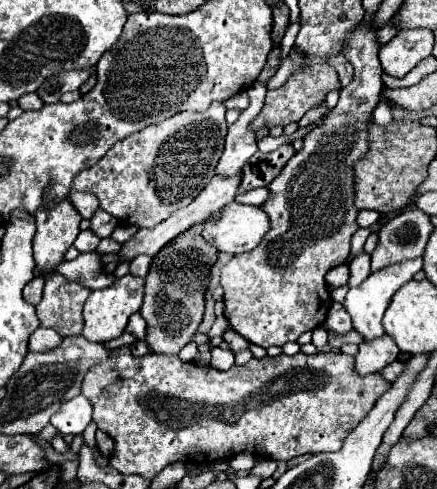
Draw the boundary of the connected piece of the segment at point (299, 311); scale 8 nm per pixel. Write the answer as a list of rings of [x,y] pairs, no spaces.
[[[370,17],[358,29],[358,35],[350,39],[350,47],[342,51],[346,59],[354,65],[354,83],[350,87],[340,89],[340,99],[334,109],[330,109],[320,123],[304,135],[304,145],[290,161],[284,165],[278,177],[272,179],[268,185],[270,197],[262,203],[270,219],[270,229],[262,237],[256,249],[248,253],[234,255],[224,267],[220,275],[220,285],[224,287],[224,317],[228,319],[230,327],[240,333],[246,341],[268,349],[270,345],[282,347],[288,341],[296,341],[304,331],[316,329],[324,323],[328,307],[332,303],[330,289],[326,285],[324,275],[346,261],[350,255],[350,237],[358,229],[356,215],[358,209],[354,207],[354,165],[356,161],[364,159],[368,153],[368,123],[372,121],[372,111],[380,101],[382,91],[382,67],[378,61],[380,43],[376,41],[376,31],[370,27]]]

